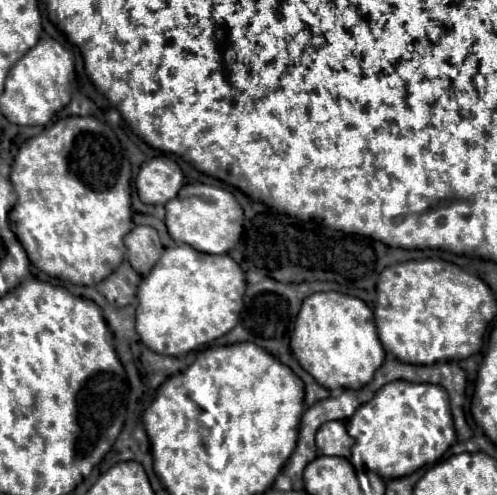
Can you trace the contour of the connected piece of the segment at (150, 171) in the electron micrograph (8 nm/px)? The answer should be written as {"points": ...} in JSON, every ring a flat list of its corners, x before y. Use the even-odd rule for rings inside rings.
{"points":[[167,156,147,160,135,180,141,202,167,204,183,186,183,172,175,160]]}

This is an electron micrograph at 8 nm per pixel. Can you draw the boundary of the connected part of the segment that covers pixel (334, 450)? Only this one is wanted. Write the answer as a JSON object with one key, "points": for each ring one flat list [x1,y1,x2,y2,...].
{"points":[[339,420,325,422,317,430,317,448,327,456,351,456,351,436,345,430,345,424]]}

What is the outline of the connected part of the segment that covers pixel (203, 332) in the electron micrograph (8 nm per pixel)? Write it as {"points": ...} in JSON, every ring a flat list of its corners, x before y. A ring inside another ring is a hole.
{"points":[[187,244,167,248,137,288,137,334,157,354,189,354,221,338,237,324,245,286,241,266,227,254,211,256]]}

